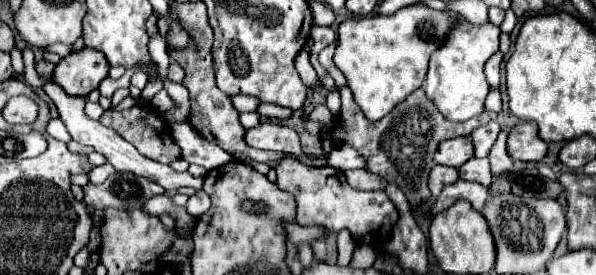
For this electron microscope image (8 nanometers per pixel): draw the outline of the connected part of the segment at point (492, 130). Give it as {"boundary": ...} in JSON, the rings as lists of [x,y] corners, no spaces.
{"boundary":[[[489,121],[487,125],[475,129],[471,133],[471,139],[473,139],[473,145],[475,145],[475,157],[487,157],[497,135],[499,135],[501,127],[497,121]]]}

